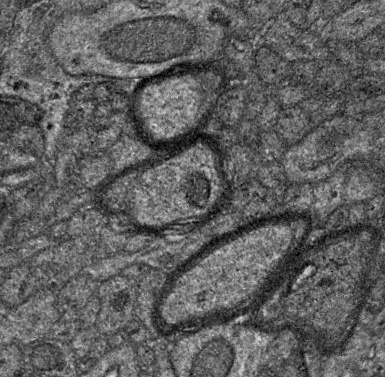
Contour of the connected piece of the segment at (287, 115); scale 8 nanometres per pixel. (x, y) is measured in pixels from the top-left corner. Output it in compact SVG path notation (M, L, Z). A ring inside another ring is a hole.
M299 105L283 107L275 131L287 146L300 142L311 129L310 115Z

